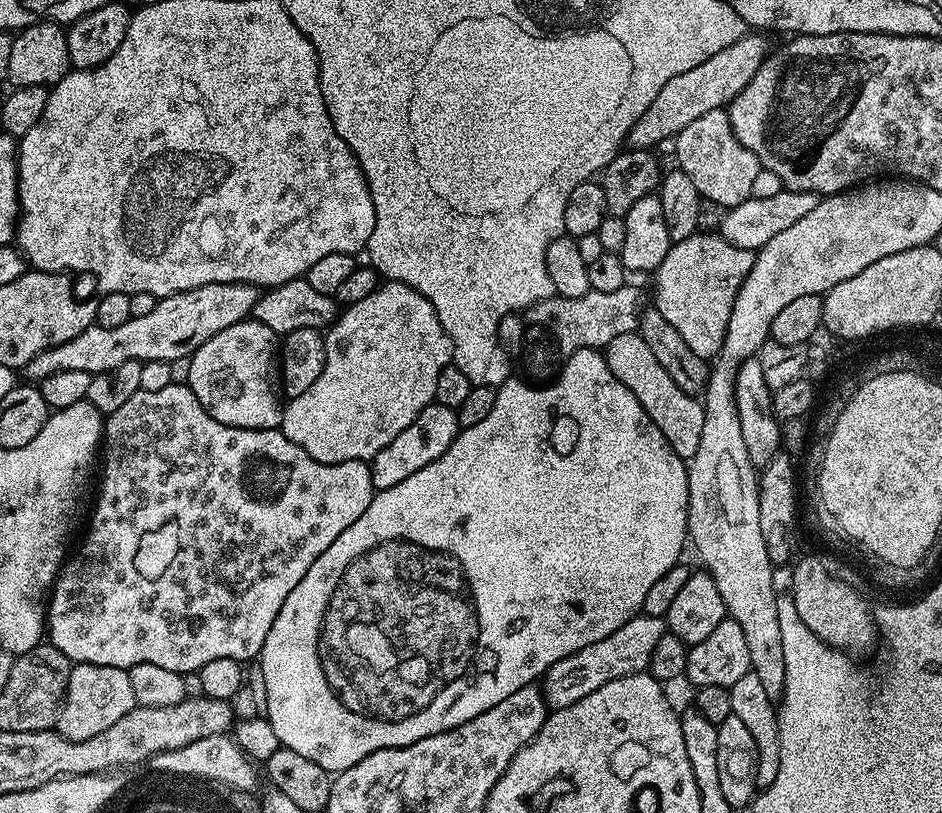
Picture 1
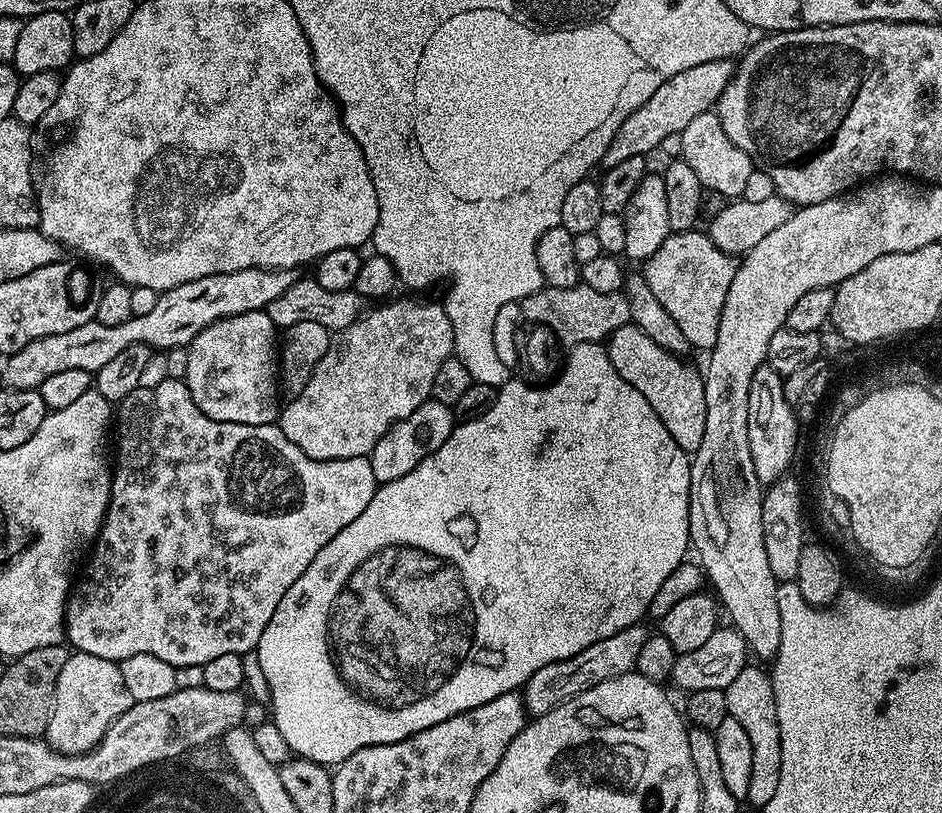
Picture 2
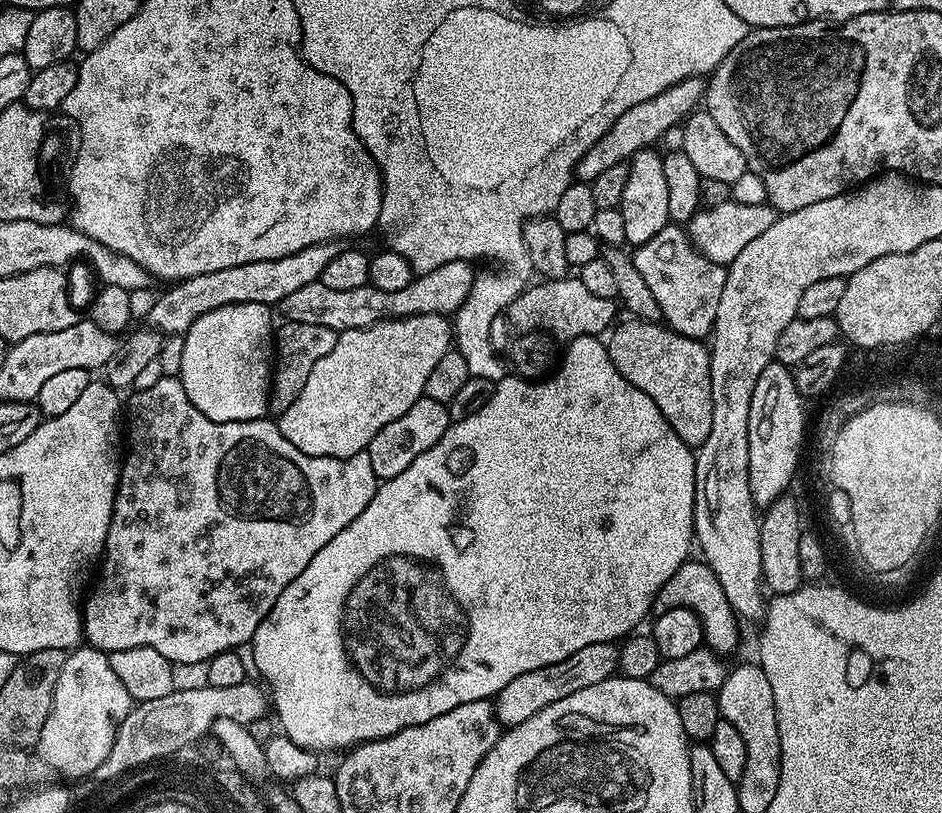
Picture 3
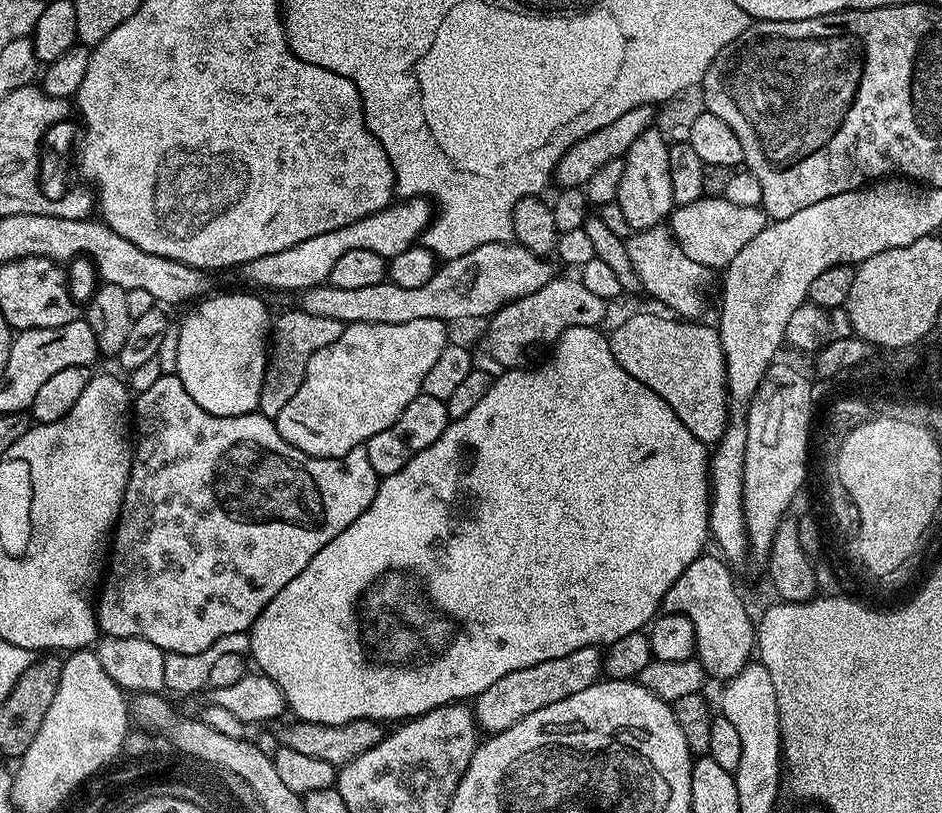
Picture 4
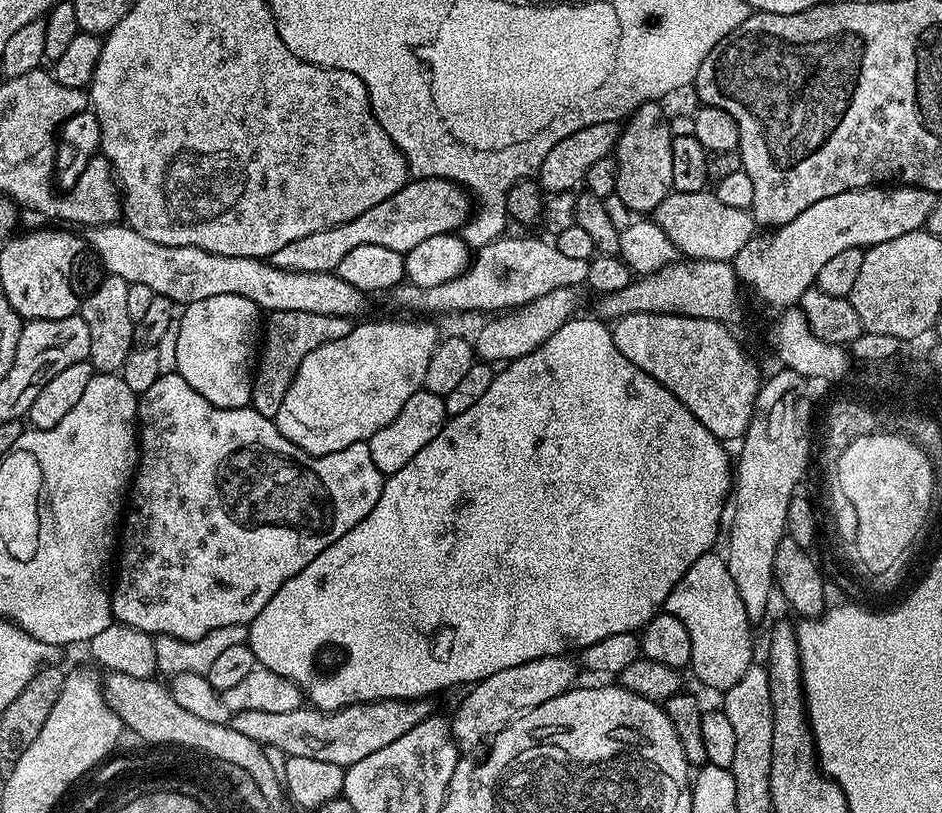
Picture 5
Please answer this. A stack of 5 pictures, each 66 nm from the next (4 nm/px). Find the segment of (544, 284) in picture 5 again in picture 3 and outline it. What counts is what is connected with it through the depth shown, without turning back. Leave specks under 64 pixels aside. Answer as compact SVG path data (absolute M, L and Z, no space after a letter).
M467 260L446 262L446 266L438 266L438 270L421 272L402 290L378 290L371 283L358 286L358 290L330 290L330 286L322 286L319 280L310 282L310 286L301 286L282 298L278 312L284 315L287 322L310 322L310 326L330 326L336 333L346 330L358 330L383 320L397 320L407 316L422 314L438 314L451 317L460 309L462 302L472 289L474 273L473 265Z

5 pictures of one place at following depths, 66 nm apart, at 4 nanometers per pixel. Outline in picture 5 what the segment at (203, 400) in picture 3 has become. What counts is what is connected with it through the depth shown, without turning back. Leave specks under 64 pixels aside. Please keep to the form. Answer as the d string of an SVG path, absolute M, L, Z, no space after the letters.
M218 294L214 298L202 298L202 302L190 302L183 305L178 316L175 371L206 402L219 408L247 408L252 402L252 381L261 340L262 310L250 298Z

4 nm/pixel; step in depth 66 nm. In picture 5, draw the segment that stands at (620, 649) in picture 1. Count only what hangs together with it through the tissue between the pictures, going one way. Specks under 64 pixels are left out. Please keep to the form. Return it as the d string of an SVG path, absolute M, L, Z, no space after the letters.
M571 655L547 656L510 666L510 670L498 670L498 674L490 674L490 678L471 685L450 718L458 749L466 756L480 747L483 749L507 724L534 710L534 706L542 706L542 702L550 702L550 698L558 698L558 694L569 691L577 683L576 672L578 664Z

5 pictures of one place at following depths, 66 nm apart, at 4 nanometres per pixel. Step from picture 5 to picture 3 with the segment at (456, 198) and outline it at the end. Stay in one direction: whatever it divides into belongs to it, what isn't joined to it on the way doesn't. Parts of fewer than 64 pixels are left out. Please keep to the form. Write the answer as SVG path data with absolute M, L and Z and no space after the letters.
M336 242L327 244L315 244L306 246L306 250L298 250L294 254L288 254L286 258L274 258L266 262L246 262L242 266L226 266L226 270L214 270L210 274L198 274L189 280L176 282L171 285L169 292L160 292L154 302L147 323L161 334L183 334L202 314L210 314L210 310L218 310L218 306L230 306L238 302L262 302L269 306L278 306L282 298L287 298L294 290L301 286L310 286L310 282L320 279L322 270L342 251L341 245Z

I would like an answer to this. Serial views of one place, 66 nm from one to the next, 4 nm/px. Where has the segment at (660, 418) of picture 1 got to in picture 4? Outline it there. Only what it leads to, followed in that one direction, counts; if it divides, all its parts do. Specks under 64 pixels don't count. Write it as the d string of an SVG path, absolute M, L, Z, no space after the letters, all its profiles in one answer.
M640 312L637 316L626 317L608 336L610 350L614 354L618 366L622 366L622 370L626 370L626 374L638 378L638 382L642 382L642 386L650 386L650 390L654 390L654 394L658 394L658 398L662 398L666 402L666 406L670 406L670 410L674 410L674 414L678 414L678 418L682 418L682 426L686 426L686 430L690 430L690 434L694 434L694 438L701 440L705 446L714 446L719 442L728 425L728 379L726 378L726 366L724 365L724 351L722 350L720 333L713 325L711 328L710 325L704 324L705 322L693 322L691 320L673 318L668 314L663 315L651 316L648 312Z

